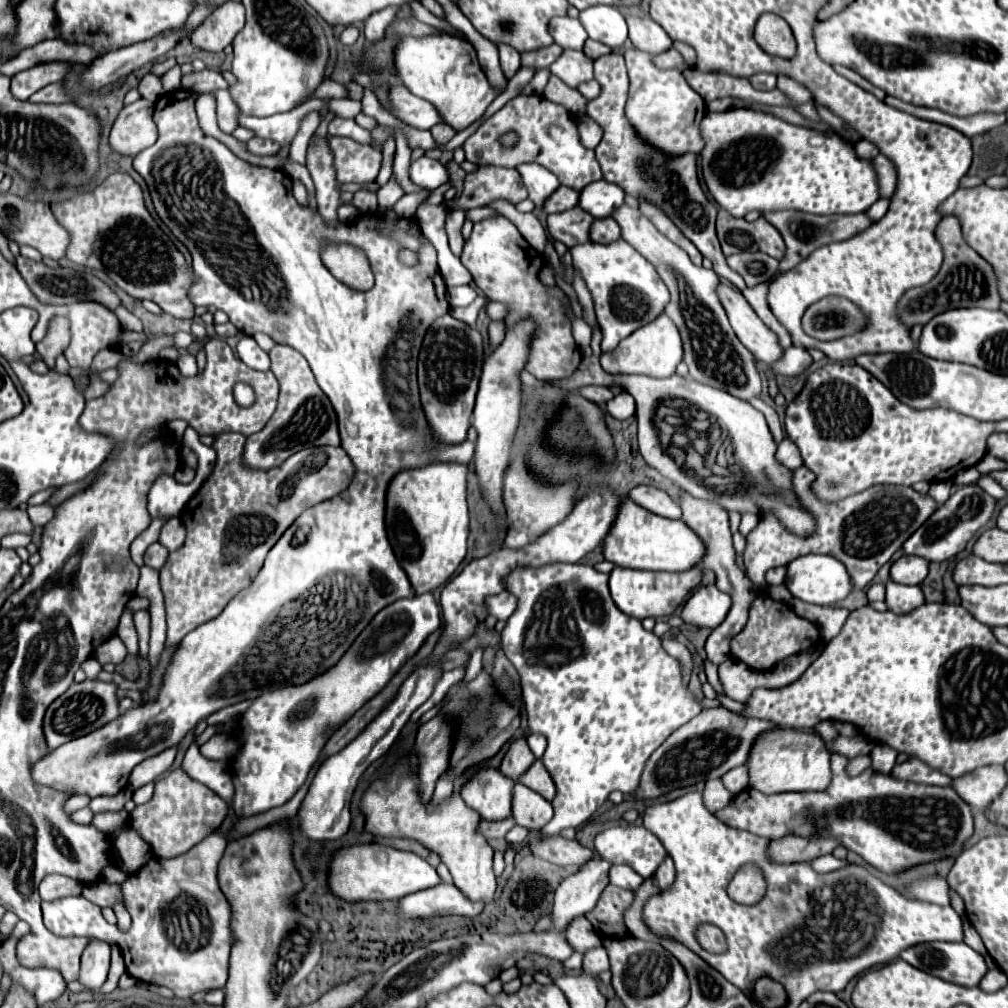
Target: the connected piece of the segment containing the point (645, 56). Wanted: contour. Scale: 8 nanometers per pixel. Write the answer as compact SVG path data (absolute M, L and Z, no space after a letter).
M627 49L625 53L631 89L629 89L629 101L625 105L625 115L631 121L631 127L649 143L651 147L657 147L659 151L665 151L667 155L701 155L705 143L699 135L699 123L705 115L705 101L699 93L695 93L681 71L677 69L657 69L651 63L651 55L639 49Z

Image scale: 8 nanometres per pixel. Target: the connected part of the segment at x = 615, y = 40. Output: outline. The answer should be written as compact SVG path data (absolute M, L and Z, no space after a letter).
M595 5L579 13L579 21L585 27L589 39L599 41L611 49L619 49L627 41L627 23L617 7Z

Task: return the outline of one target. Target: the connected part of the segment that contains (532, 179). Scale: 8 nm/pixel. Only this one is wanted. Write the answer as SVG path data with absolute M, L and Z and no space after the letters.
M521 163L521 165L517 165L517 171L519 171L523 185L529 191L529 199L535 203L535 207L541 207L543 201L559 187L557 177L549 169L541 167L537 163Z

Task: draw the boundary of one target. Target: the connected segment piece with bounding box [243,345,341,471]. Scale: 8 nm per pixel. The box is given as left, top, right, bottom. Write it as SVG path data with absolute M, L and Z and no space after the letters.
M275 345L269 353L271 371L279 381L279 405L269 419L269 423L255 435L249 435L243 451L243 465L249 469L271 469L281 465L287 457L295 455L307 447L333 445L337 447L339 431L337 431L337 415L327 399L327 395L319 389L307 361L289 345Z

